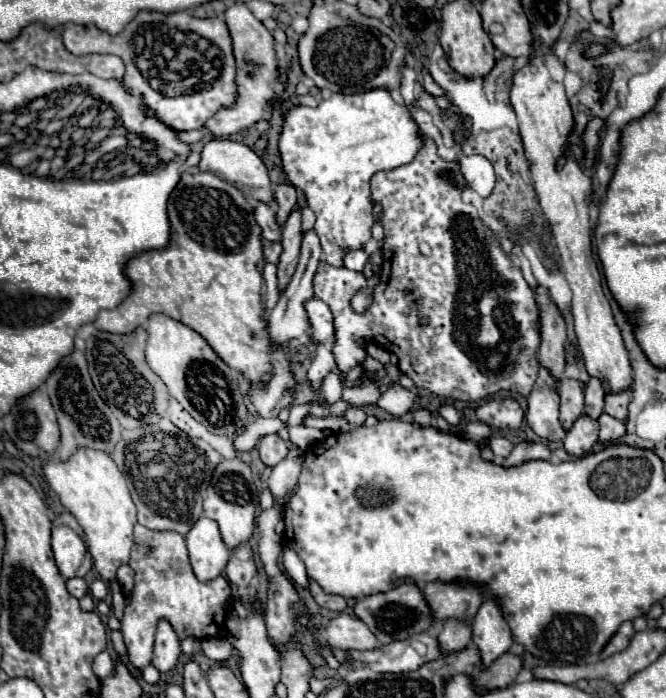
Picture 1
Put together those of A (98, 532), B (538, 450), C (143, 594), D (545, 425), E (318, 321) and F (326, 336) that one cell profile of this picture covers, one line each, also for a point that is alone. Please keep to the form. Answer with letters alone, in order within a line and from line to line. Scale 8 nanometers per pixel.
A
B
C
D
E F

